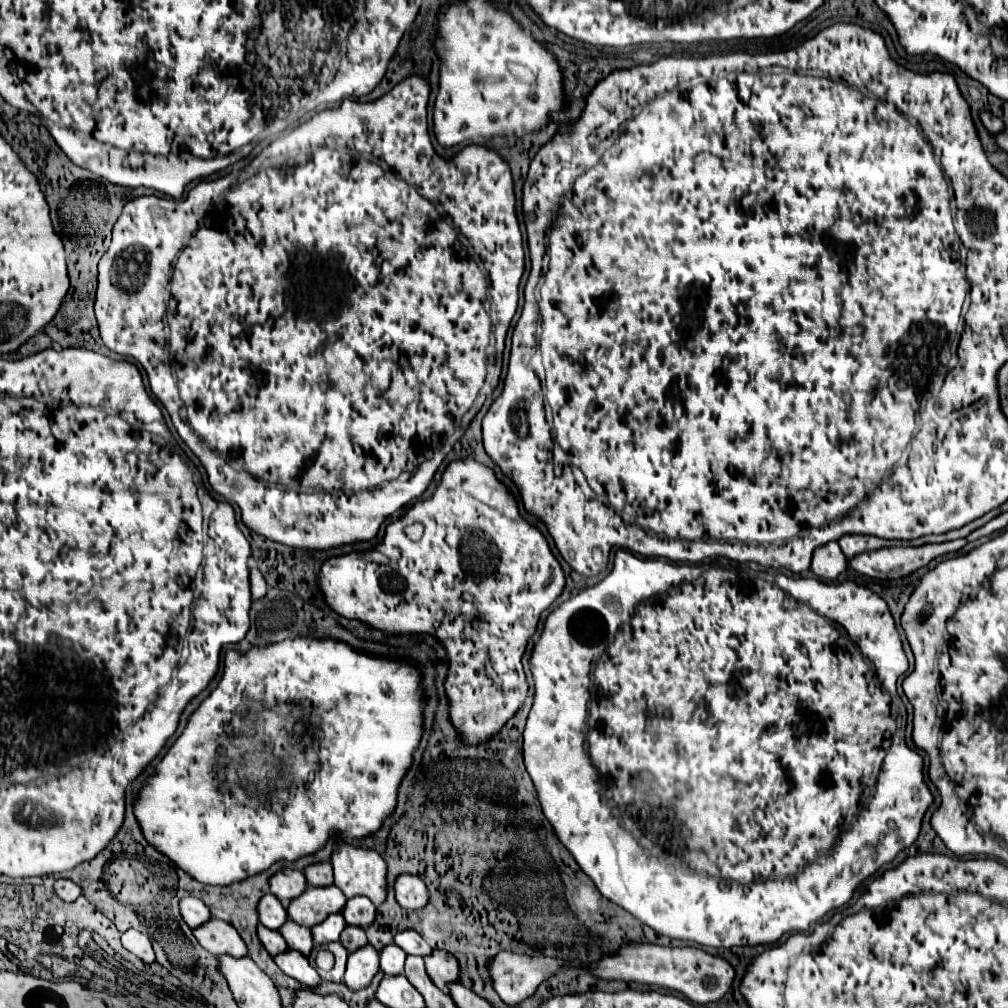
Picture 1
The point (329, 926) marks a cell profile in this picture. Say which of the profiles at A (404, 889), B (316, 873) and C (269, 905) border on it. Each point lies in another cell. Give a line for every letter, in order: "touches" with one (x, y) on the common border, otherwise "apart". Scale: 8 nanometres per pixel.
A: apart
B: apart
C: apart

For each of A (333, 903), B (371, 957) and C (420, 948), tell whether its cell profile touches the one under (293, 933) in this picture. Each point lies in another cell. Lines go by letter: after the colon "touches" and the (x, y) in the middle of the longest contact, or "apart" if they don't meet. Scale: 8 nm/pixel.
A: touches (298, 923)
B: apart
C: apart

